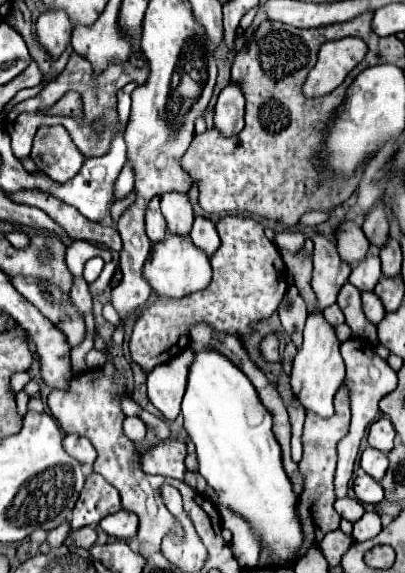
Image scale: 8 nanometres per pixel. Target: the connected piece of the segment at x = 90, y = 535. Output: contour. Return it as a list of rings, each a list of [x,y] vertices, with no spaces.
[[[84,527],[84,529],[78,529],[78,531],[72,531],[70,537],[74,539],[74,543],[82,549],[90,549],[94,543],[96,543],[96,531],[92,527]]]

